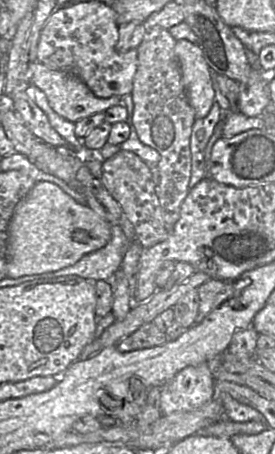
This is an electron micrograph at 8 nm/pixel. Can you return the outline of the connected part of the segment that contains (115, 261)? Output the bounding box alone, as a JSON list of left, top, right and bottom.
[43,225,131,282]

